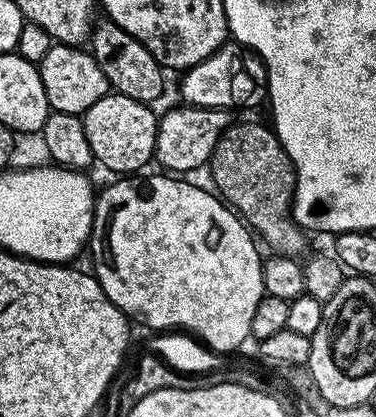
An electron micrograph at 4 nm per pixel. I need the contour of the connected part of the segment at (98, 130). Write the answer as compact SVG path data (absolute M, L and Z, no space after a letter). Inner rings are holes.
M116 92L101 96L101 100L93 104L93 108L81 115L95 162L112 170L112 175L115 176L131 176L142 171L139 169L155 157L159 120L156 111L151 110L153 109L148 103L138 102Z

